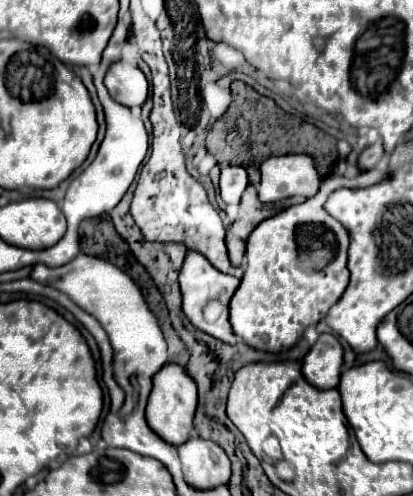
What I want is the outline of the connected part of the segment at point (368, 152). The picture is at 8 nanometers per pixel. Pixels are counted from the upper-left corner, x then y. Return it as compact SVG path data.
M379 139L377 143L373 143L371 147L367 147L361 155L359 155L359 167L363 169L373 169L381 159L383 159L383 141Z

